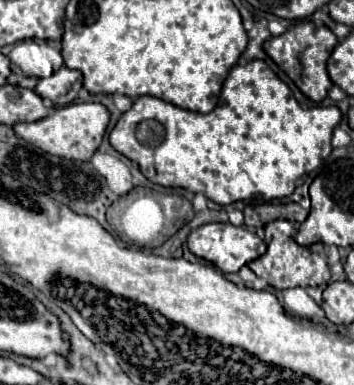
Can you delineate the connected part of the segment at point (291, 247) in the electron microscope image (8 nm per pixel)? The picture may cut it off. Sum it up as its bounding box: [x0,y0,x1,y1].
[249,220,331,289]

